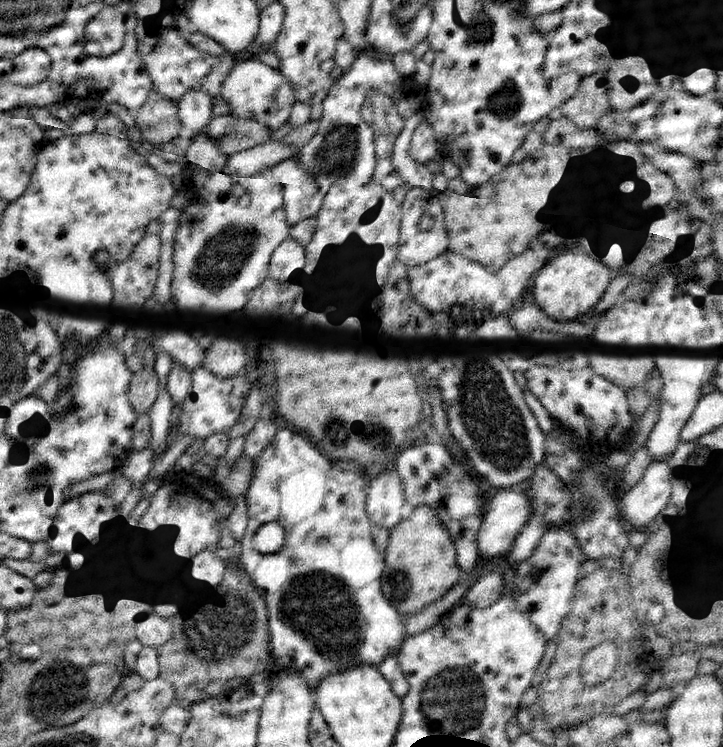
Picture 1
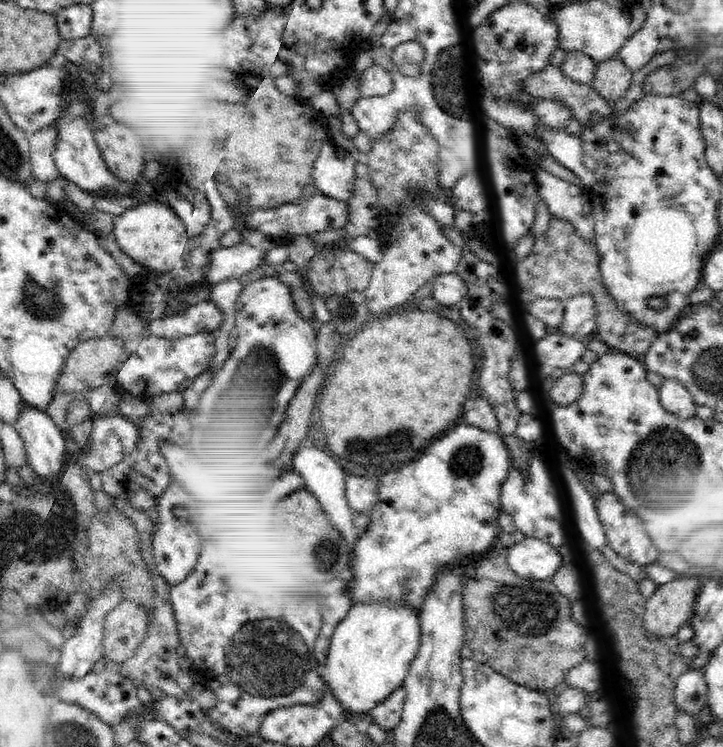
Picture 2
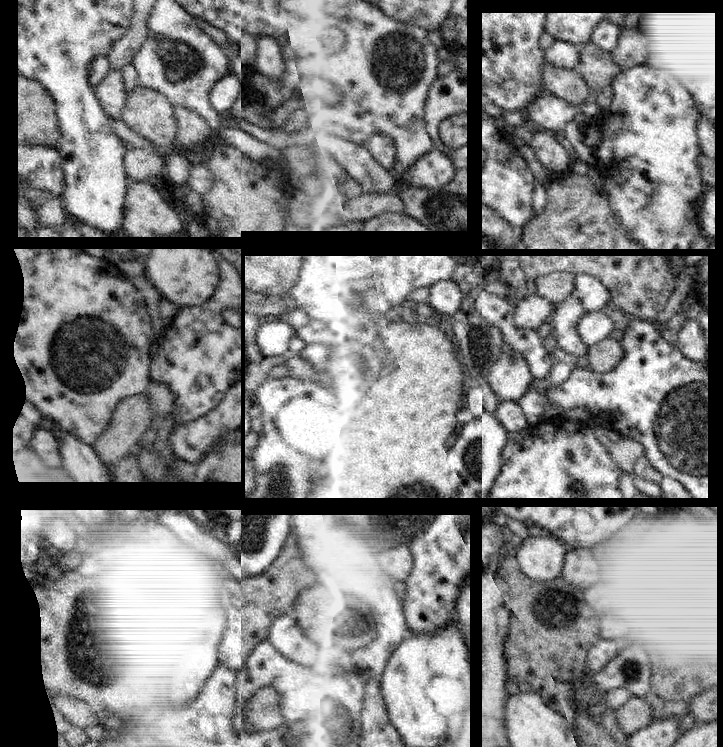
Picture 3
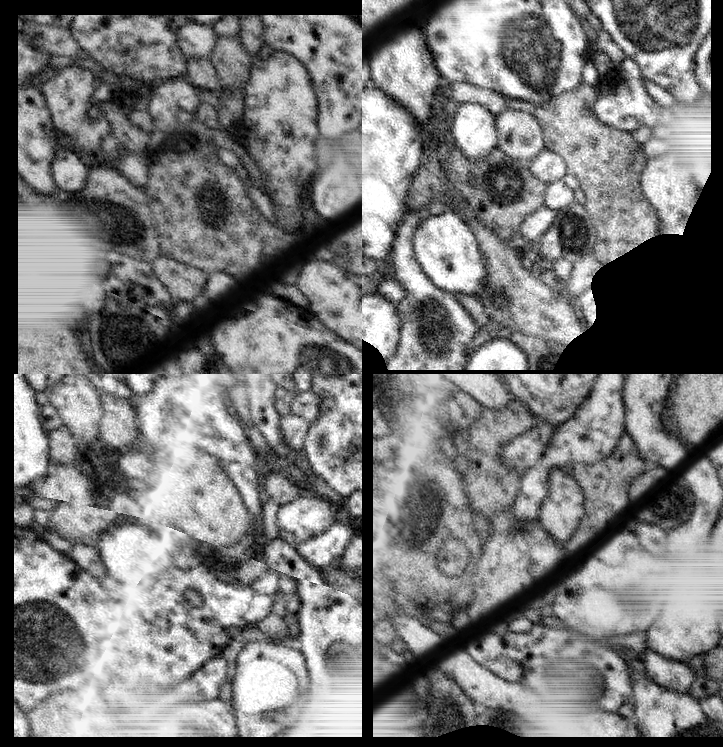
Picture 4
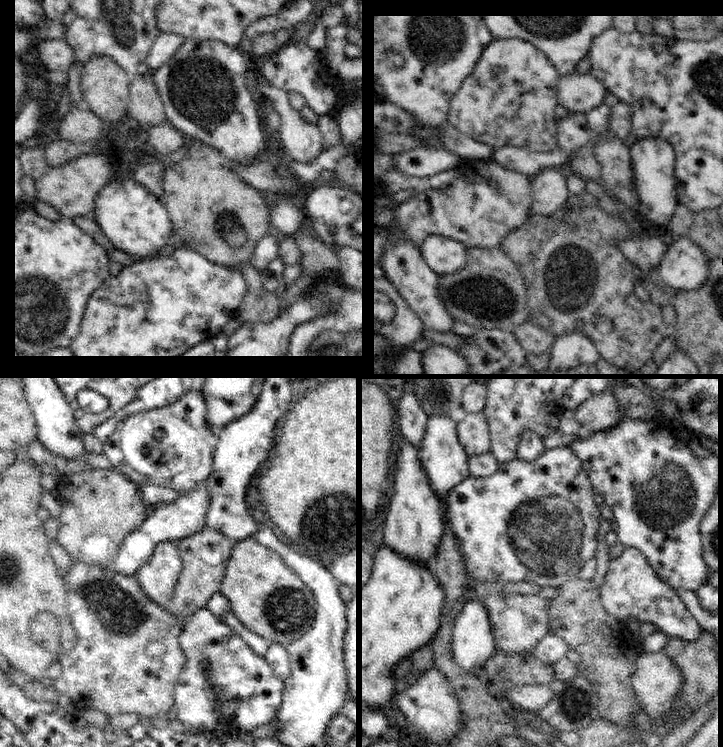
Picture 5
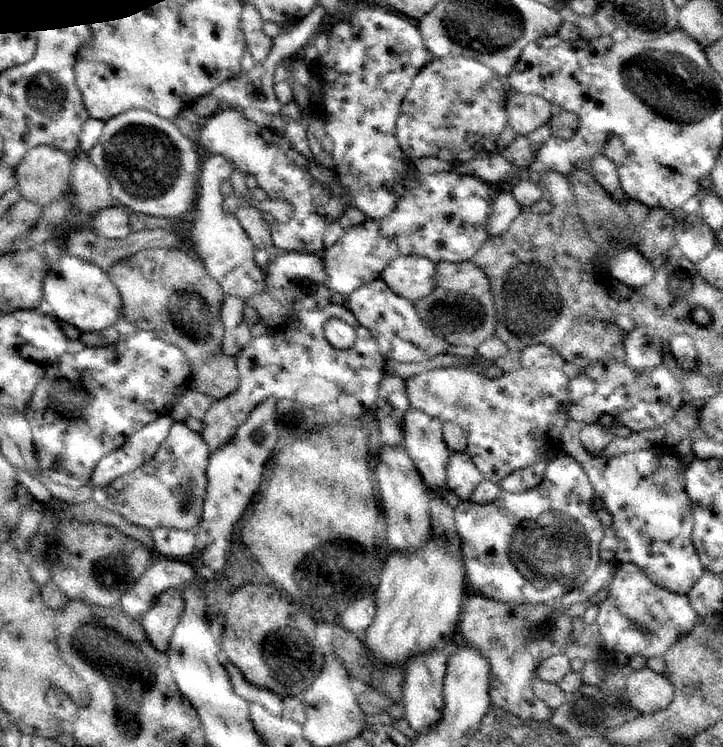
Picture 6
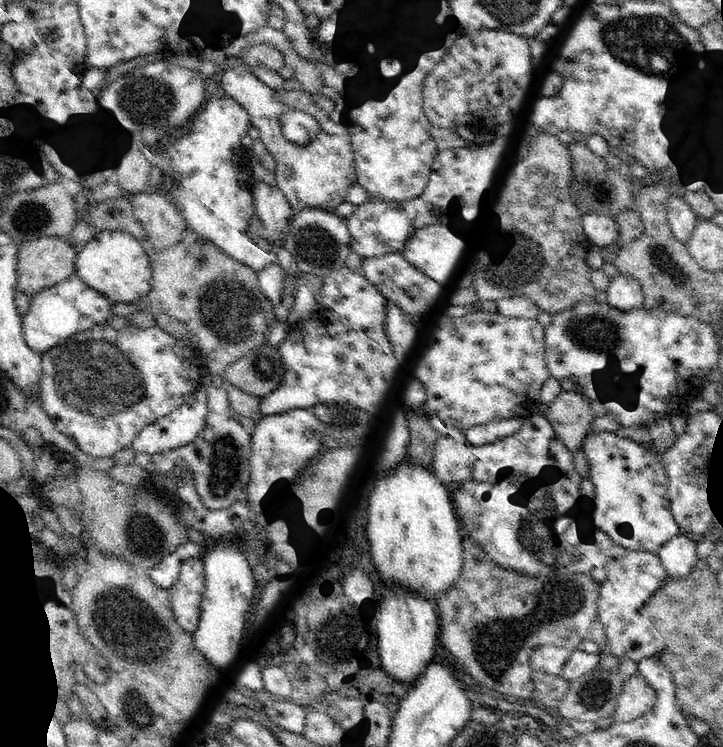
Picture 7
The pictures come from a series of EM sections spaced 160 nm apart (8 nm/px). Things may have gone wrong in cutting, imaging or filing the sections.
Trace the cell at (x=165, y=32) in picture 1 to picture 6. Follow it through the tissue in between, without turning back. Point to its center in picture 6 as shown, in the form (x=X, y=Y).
(x=525, y=113)

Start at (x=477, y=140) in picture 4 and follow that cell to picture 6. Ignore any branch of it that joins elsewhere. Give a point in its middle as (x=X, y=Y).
(x=467, y=691)

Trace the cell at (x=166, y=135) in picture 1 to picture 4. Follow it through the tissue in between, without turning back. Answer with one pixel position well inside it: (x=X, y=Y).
(x=232, y=61)

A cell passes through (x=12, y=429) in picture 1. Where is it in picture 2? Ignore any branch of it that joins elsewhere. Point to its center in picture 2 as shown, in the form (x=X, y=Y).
(x=674, y=397)

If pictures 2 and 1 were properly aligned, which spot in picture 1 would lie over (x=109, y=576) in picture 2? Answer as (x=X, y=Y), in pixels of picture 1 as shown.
(x=612, y=616)

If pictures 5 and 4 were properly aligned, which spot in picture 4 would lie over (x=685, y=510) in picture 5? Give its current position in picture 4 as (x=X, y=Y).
(x=680, y=23)

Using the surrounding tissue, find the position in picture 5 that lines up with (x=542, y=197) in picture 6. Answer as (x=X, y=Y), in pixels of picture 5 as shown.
(x=591, y=187)

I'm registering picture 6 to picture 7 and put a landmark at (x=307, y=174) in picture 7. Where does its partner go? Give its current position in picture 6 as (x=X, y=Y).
(x=297, y=215)

